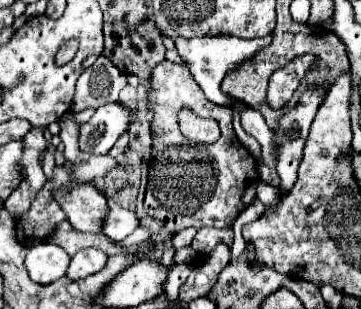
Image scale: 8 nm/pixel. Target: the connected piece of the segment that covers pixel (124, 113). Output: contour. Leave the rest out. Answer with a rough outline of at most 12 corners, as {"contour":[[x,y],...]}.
{"contour":[[96,109],[80,127],[80,149],[104,155],[128,131],[132,109]]}

